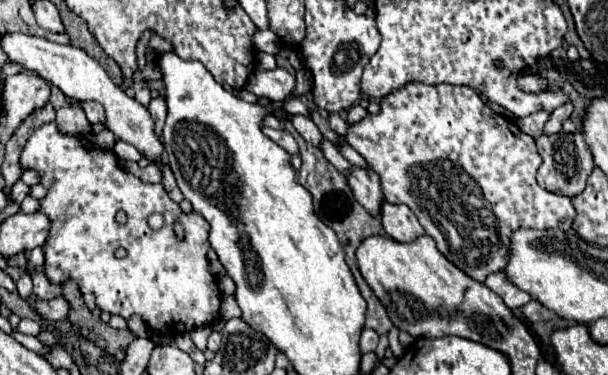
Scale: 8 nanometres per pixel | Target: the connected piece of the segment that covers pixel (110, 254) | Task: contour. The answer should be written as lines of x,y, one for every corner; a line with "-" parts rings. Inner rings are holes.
46,122
46,124
38,126
38,128
32,132
32,136
28,138
28,142
26,142
26,146
24,146
22,154
20,154
20,162
18,162
18,164
20,164
22,170
36,170
36,172
40,174
40,184
46,186
46,190
48,190
46,196
40,200
40,210
38,210
38,212
46,214
48,220
50,220
50,234
48,234
48,238
46,238
46,242
44,242
44,246
42,246
42,252
44,252
44,258
46,258
46,262
44,262
44,274
46,274
46,278
48,278
52,284
64,284
66,280
74,280
74,282
78,284
80,292
84,292
84,294
86,294
86,292
94,294
96,306
98,306
102,312
108,312
110,316
118,314
118,316
122,316
124,320
130,320
130,316
138,314
138,316
142,318
142,322
146,322
146,324
150,326
152,332
164,334
164,336
178,336
178,334
190,332
190,330
194,330
194,328
198,328
198,326
206,326
206,324
218,320
218,316
220,316
220,290
218,290
216,278
214,278
214,276
210,274
210,270
208,270
208,258
206,258
206,252
210,250
210,244
208,244
208,240
206,240
208,230
210,230
210,224
206,224
206,220
204,220
202,216
198,216
196,212
182,214
180,206
178,206
174,200
170,200
170,196
166,194
166,190
164,190
162,184
146,184
146,182
142,182
140,178
136,178
134,174
130,174
128,170
124,170
124,168
118,164
118,158
116,158
114,152
110,152
110,150
96,150
96,148
84,146
84,144
82,144
82,138
60,132
56,122
-
116,210
124,210
124,212
128,214
128,222
126,222
126,224
118,224
118,222
114,220
-
152,214
164,216
164,226
162,226
160,230
152,230
152,228
148,226
148,216
152,216
-
176,218
182,222
182,226
184,226
184,230
186,230
184,240
178,240
176,234
174,234
174,230
172,230
172,224
174,224
-
120,246
126,248
126,256
124,256
122,260
118,260
118,258
114,256
116,248
120,248

